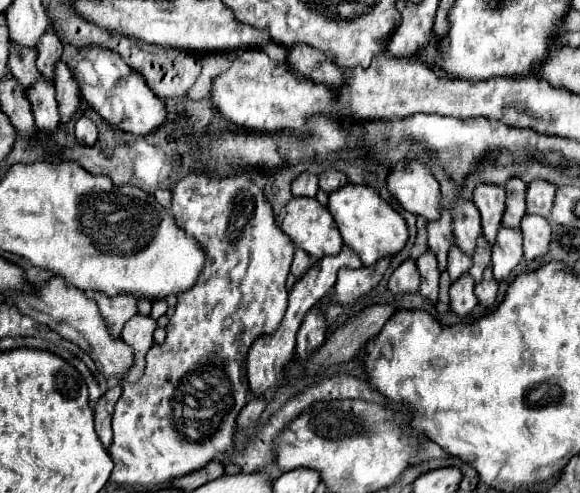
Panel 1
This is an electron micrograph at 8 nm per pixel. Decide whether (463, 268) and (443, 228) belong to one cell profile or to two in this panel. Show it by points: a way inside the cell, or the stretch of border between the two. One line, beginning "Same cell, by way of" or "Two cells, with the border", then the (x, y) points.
Two cells, with the border (447, 271), (449, 252), (451, 251), (451, 248), (456, 245)

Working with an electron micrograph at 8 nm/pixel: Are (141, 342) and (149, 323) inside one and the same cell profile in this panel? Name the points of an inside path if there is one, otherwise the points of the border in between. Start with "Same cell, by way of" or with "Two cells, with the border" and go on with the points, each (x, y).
Same cell, by way of (140, 332)

